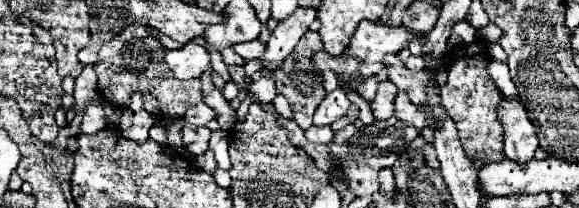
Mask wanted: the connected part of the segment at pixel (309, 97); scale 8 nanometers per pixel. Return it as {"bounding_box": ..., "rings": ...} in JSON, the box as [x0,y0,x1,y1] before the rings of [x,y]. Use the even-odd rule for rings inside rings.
{"bounding_box":[274,31,326,129],"rings":[[[308,31],[300,41],[298,45],[294,47],[294,51],[284,59],[282,63],[282,69],[274,71],[274,79],[276,79],[276,89],[280,95],[284,95],[292,107],[292,113],[294,113],[294,121],[298,123],[300,129],[310,129],[312,127],[312,115],[316,111],[316,107],[320,105],[320,101],[326,97],[326,91],[324,91],[324,85],[322,85],[322,77],[320,77],[320,71],[316,71],[316,67],[312,65],[310,57],[322,49],[322,41],[318,37],[318,33],[314,31]]]}

